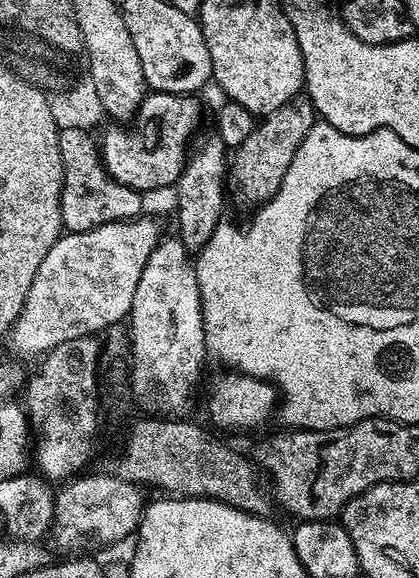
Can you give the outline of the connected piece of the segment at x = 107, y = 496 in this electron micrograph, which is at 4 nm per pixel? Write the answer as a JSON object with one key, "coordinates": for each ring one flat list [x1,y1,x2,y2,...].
{"coordinates":[[81,474,72,482,66,483,62,492,56,493,56,508,51,527,51,537,61,548,73,548,84,536,98,536,101,540,121,540,124,536,132,537,141,523,141,514,147,507,147,499,138,485,121,479,120,476,85,476]]}

